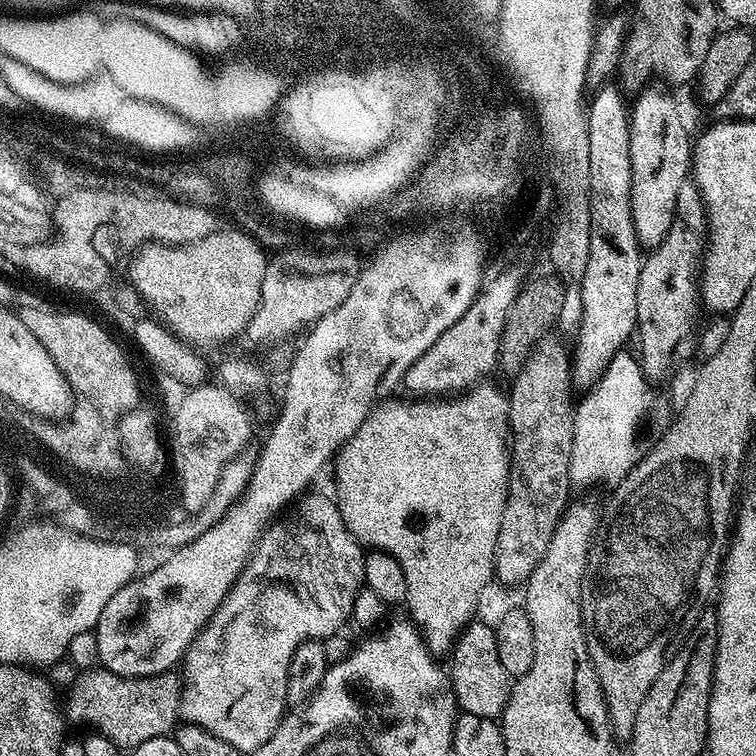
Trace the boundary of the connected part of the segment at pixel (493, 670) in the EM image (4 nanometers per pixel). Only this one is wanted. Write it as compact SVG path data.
M480 618L473 619L457 636L450 659L452 659L450 679L459 711L478 714L478 718L487 720L496 720L503 716L514 680L506 674L498 658L495 627L491 623L483 624Z

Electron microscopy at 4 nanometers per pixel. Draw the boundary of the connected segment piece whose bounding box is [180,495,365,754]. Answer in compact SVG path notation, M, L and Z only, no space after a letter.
M331 495L307 496L261 534L248 565L206 627L196 635L196 641L182 661L182 676L186 683L180 699L181 717L187 723L198 724L218 734L222 742L230 742L230 746L245 754L265 744L286 714L289 707L286 682L294 650L298 650L302 642L323 640L325 636L341 631L345 627L343 624L349 623L354 598L364 583L365 549L344 525L335 499Z

